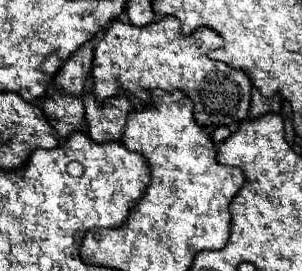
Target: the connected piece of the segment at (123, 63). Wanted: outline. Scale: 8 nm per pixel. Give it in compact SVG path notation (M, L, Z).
M162 16L148 26L134 26L114 20L94 48L94 94L98 100L106 100L116 96L122 88L124 92L148 102L148 88L180 88L192 98L196 120L200 124L208 128L232 126L248 118L252 80L244 70L232 68L208 56L208 52L222 46L222 36L212 28L202 26L190 36L184 36L180 20L174 16Z

